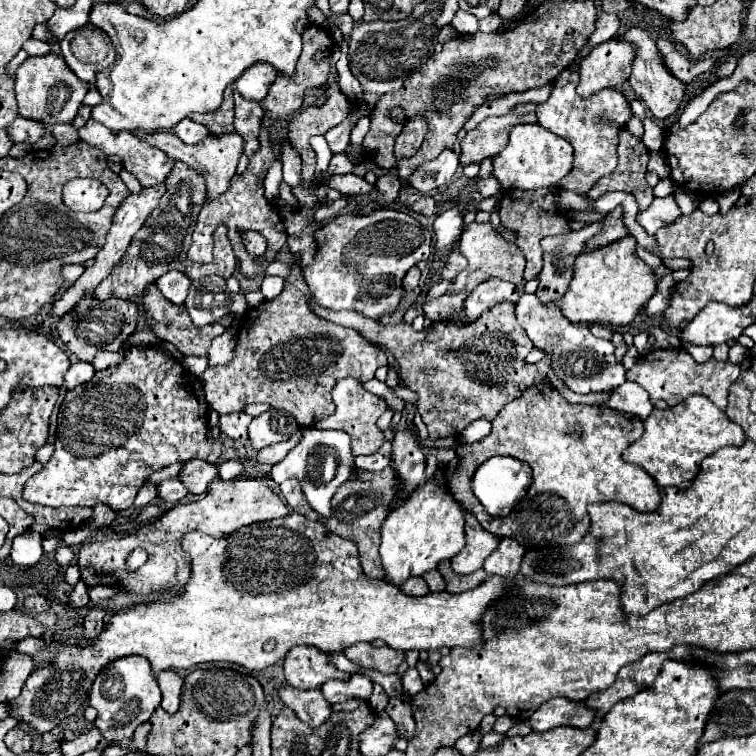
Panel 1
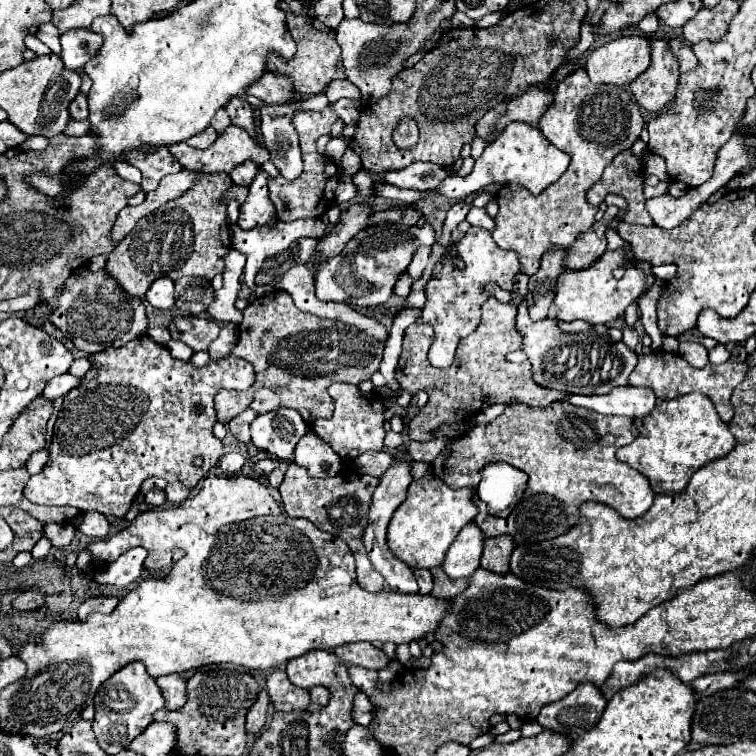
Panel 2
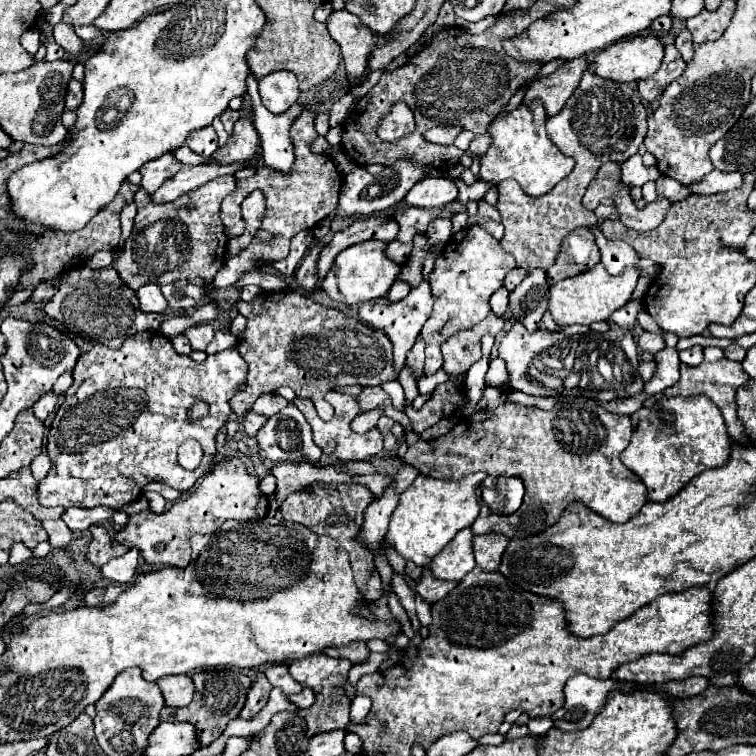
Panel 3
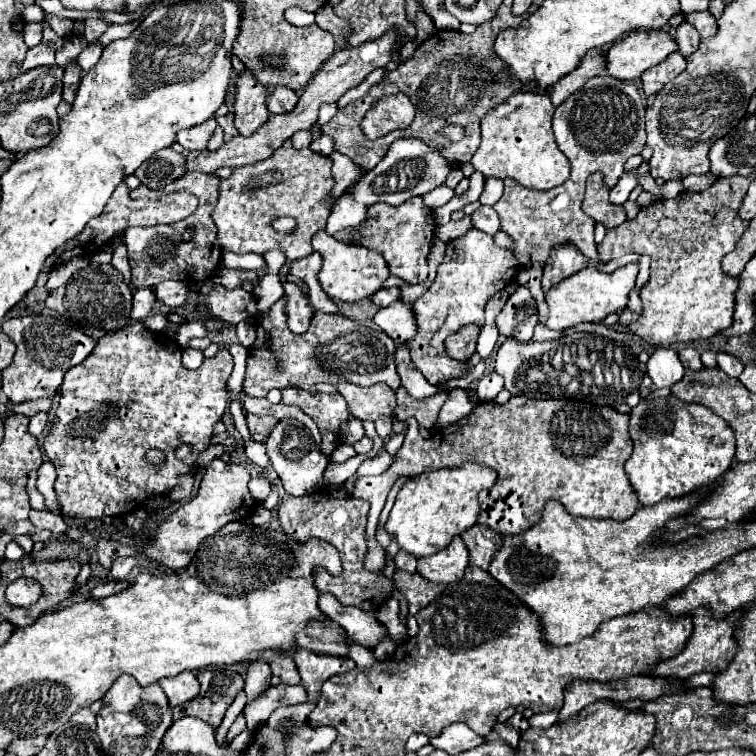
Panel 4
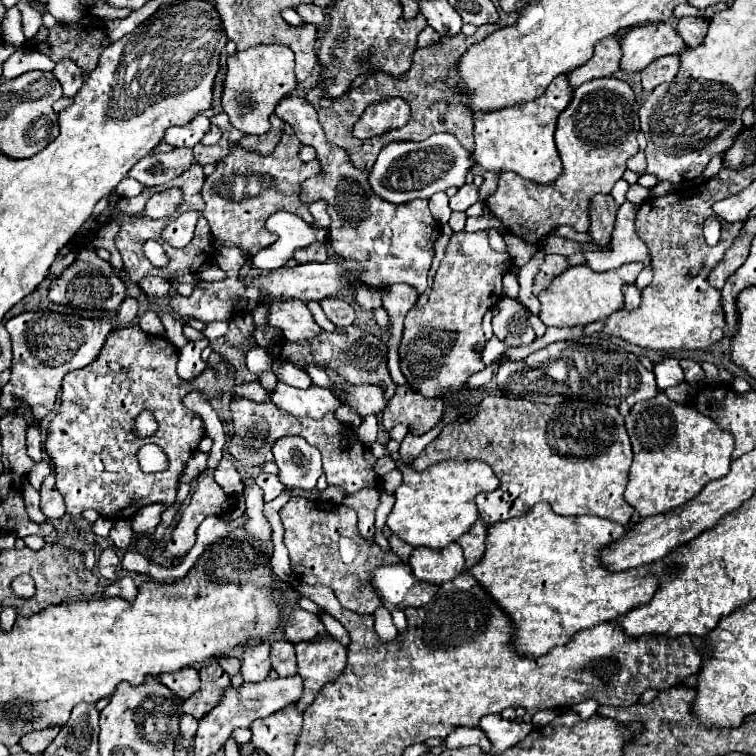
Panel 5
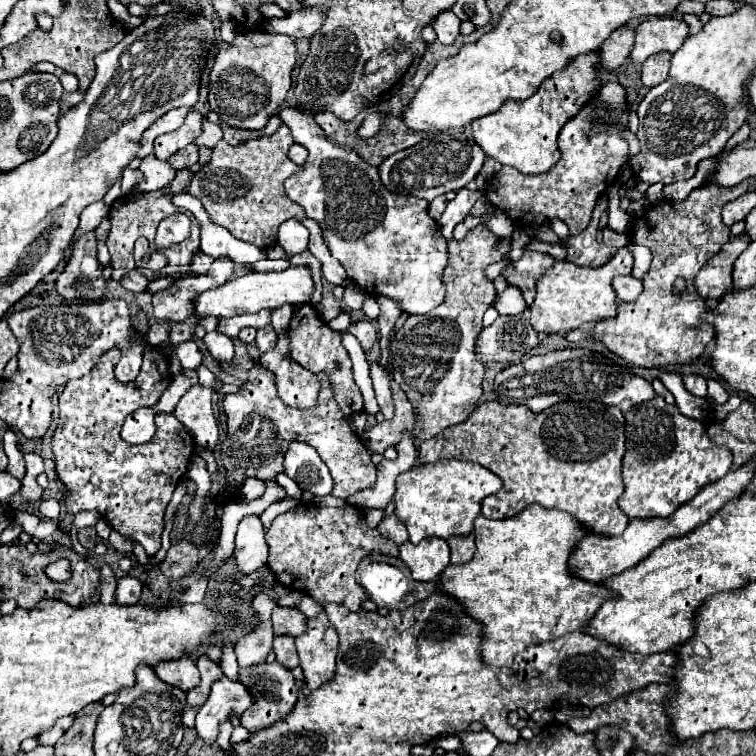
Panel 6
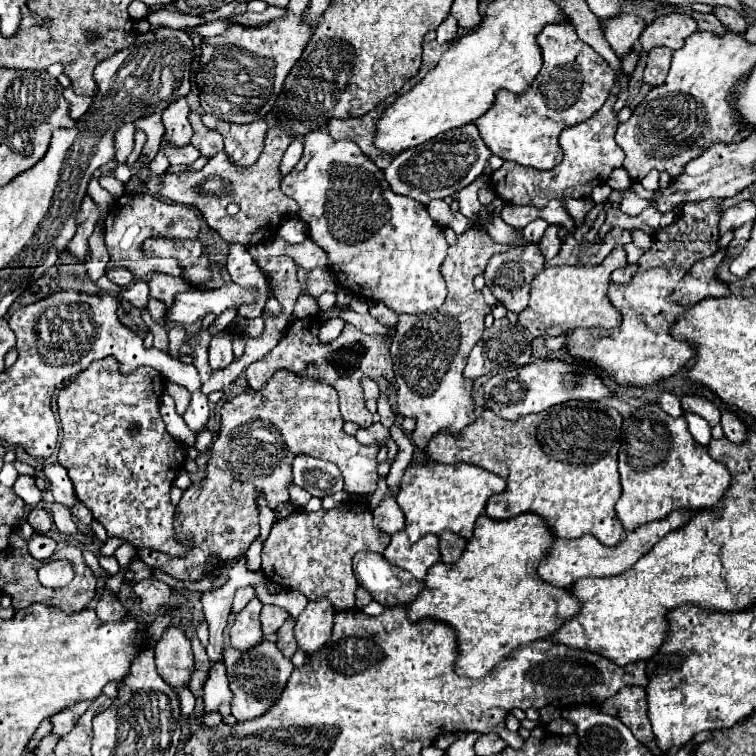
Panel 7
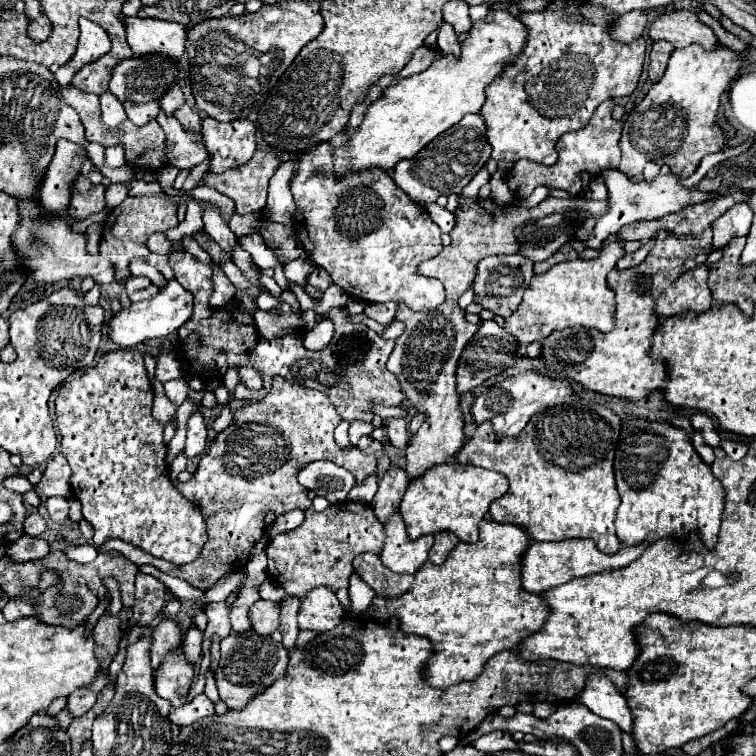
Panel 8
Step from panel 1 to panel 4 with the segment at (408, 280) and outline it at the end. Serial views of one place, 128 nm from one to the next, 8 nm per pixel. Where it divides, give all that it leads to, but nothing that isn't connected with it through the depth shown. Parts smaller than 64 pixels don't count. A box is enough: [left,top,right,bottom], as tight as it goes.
[372,288,400,306]

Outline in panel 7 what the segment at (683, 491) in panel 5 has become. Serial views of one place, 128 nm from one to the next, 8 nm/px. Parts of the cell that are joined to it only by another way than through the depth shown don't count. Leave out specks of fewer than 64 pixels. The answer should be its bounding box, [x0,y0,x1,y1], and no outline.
[616,404,730,530]

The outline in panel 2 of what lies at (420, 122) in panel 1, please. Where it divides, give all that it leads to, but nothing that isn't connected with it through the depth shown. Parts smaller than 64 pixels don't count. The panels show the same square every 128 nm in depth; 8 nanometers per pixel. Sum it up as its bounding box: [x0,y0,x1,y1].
[394,118,418,148]

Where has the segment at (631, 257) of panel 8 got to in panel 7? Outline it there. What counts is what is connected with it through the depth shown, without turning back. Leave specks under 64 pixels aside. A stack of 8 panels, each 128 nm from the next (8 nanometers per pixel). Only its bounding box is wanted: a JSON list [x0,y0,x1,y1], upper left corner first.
[612,264,638,286]

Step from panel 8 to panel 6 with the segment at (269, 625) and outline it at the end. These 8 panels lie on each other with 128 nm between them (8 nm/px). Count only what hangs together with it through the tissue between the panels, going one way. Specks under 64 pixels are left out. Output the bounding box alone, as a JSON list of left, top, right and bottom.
[272,606,306,636]

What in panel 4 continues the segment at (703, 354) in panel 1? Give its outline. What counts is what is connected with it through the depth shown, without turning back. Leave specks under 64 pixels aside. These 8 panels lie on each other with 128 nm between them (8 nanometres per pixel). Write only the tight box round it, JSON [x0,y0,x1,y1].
[678,348,702,368]

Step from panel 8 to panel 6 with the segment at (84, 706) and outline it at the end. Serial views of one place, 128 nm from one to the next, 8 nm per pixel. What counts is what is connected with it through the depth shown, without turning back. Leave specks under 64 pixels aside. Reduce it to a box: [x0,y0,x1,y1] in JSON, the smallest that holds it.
[36,716,74,746]

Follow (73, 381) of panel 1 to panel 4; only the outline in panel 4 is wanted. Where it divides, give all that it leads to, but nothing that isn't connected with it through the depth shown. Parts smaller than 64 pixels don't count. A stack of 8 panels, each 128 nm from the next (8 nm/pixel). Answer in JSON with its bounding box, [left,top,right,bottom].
[30,412,48,436]

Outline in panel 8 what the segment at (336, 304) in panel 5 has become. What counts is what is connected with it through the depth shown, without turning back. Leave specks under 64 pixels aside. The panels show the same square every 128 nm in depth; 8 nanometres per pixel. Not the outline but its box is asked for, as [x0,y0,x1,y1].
[304,318,334,350]

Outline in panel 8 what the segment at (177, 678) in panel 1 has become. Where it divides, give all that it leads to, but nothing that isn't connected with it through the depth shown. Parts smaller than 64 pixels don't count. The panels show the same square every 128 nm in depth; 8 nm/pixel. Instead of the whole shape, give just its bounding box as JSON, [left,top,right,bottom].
[152,618,184,670]

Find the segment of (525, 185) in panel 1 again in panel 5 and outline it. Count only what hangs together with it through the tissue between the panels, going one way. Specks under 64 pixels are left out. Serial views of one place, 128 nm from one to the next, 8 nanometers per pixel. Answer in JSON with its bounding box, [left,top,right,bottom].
[430,76,572,222]

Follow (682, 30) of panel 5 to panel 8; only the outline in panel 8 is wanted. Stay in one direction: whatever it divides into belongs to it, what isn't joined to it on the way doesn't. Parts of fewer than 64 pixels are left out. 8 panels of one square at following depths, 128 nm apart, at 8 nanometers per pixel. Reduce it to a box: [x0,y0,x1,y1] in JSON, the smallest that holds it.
[698,12,746,52]

